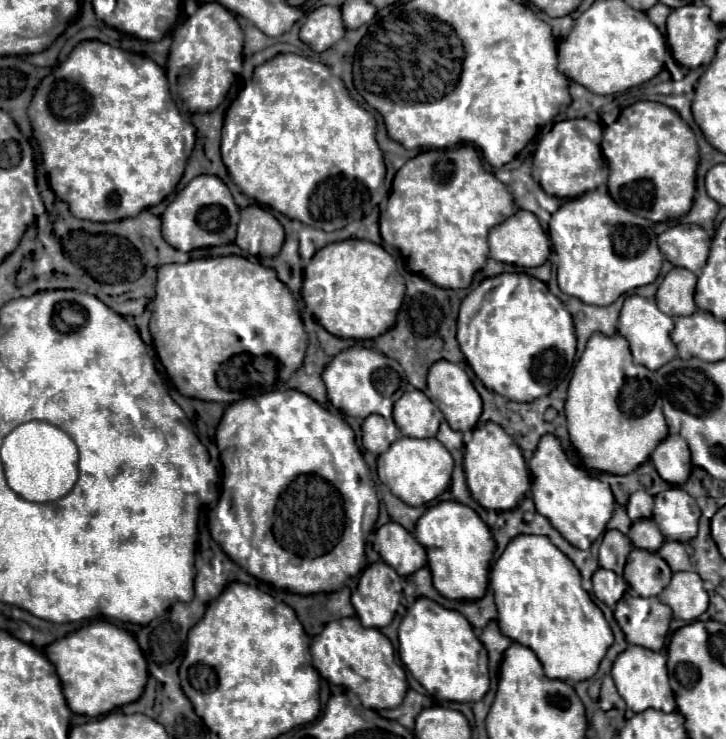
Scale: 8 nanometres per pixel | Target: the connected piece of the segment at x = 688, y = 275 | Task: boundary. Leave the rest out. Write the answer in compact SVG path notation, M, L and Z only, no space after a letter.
M673 268L657 290L657 306L671 318L689 316L697 310L693 296L695 296L697 276L687 268Z

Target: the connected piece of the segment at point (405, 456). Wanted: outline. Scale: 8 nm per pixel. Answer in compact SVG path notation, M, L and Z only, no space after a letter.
M403 436L377 458L379 480L387 484L389 490L409 506L423 506L433 498L437 498L439 494L443 494L451 482L451 472L453 472L453 458L437 438L415 440Z

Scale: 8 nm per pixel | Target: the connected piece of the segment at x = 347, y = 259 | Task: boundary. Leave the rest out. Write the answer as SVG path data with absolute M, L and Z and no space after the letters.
M343 240L343 242L327 244L327 248L321 248L313 256L313 260L305 268L301 294L307 310L317 318L317 322L329 334L337 338L351 338L351 340L373 340L395 324L397 310L401 308L405 296L405 280L397 272L391 254L387 254L381 246L367 240Z

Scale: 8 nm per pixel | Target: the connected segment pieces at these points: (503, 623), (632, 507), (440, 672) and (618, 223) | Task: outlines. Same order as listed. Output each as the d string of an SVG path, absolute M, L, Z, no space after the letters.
M517 536L505 548L491 570L491 588L495 592L495 604L499 610L499 628L511 640L531 648L543 664L547 678L565 682L581 682L591 678L607 648L613 644L611 628L603 612L595 606L591 596L581 586L581 574L573 562L547 540L547 536Z
M635 492L631 494L627 502L627 514L631 520L641 520L641 518L651 518L653 514L653 496L647 492Z
M417 598L415 604L407 610L407 614L403 616L401 620L401 626L399 626L399 656L403 660L403 664L407 666L407 670L415 676L417 682L421 682L425 686L425 690L435 698L435 700L453 700L453 702L477 702L485 696L485 692L489 690L489 672L487 672L487 650L483 648L483 644L479 642L479 638L475 636L474 629L471 628L471 624L467 622L467 618L455 610L447 610L443 606L439 606L437 602L429 600L429 598Z
M602 185L579 198L565 200L549 222L549 237L559 260L561 292L593 306L613 304L621 294L655 282L663 262L653 222L619 208L607 191Z

